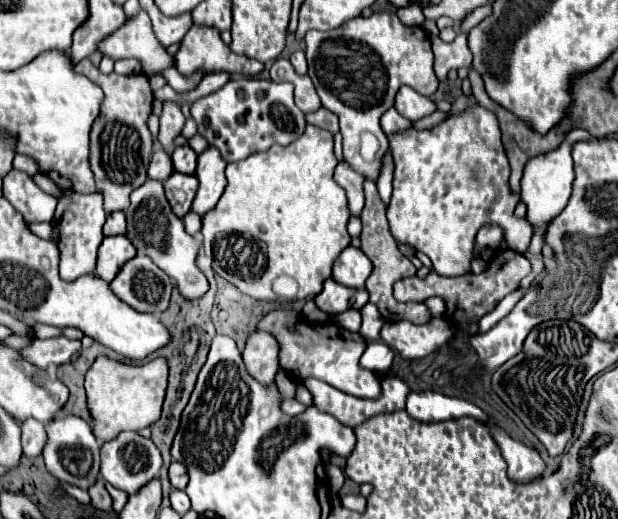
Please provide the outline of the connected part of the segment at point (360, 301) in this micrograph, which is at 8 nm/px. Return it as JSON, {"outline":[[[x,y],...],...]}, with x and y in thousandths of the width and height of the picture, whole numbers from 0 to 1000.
{"outline":[[[526,539],[523,547],[523,563],[510,570],[510,586],[519,601],[526,605],[552,605],[565,593],[587,593],[597,578],[594,559],[568,559],[568,555],[555,555],[552,547],[545,547],[542,539]]]}

